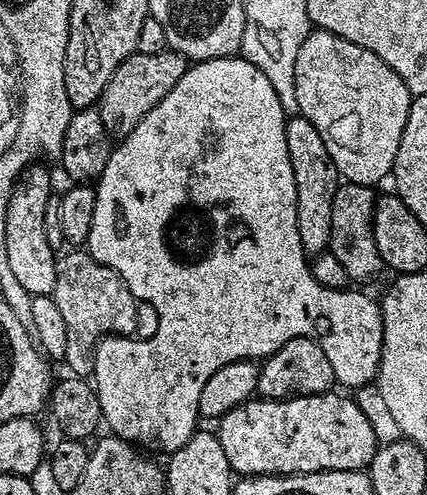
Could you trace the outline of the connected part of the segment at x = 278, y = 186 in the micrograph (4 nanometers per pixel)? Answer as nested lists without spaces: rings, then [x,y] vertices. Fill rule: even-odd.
[[[243,56],[231,58],[215,58],[189,65],[185,74],[166,92],[164,99],[130,132],[108,155],[106,168],[95,183],[96,203],[94,204],[94,224],[90,224],[90,236],[86,249],[92,258],[103,266],[109,266],[126,284],[128,291],[141,303],[149,302],[156,309],[156,331],[149,338],[139,342],[136,336],[109,336],[101,338],[96,345],[94,355],[94,385],[100,401],[100,413],[106,426],[117,438],[124,438],[137,447],[149,446],[152,450],[171,452],[182,448],[186,440],[196,433],[200,409],[198,396],[202,392],[202,384],[218,372],[218,368],[226,368],[226,364],[246,362],[249,360],[266,360],[278,352],[280,348],[295,338],[315,336],[324,340],[331,332],[332,326],[340,322],[340,362],[338,358],[338,382],[344,386],[364,386],[377,377],[382,352],[382,316],[380,302],[360,290],[345,288],[341,291],[323,286],[312,274],[309,255],[300,239],[300,217],[296,201],[298,192],[294,182],[294,168],[290,164],[290,152],[286,152],[286,124],[288,118],[282,108],[282,100],[278,100],[278,92],[274,92],[274,84],[266,80],[266,76],[254,64],[250,64]]]

